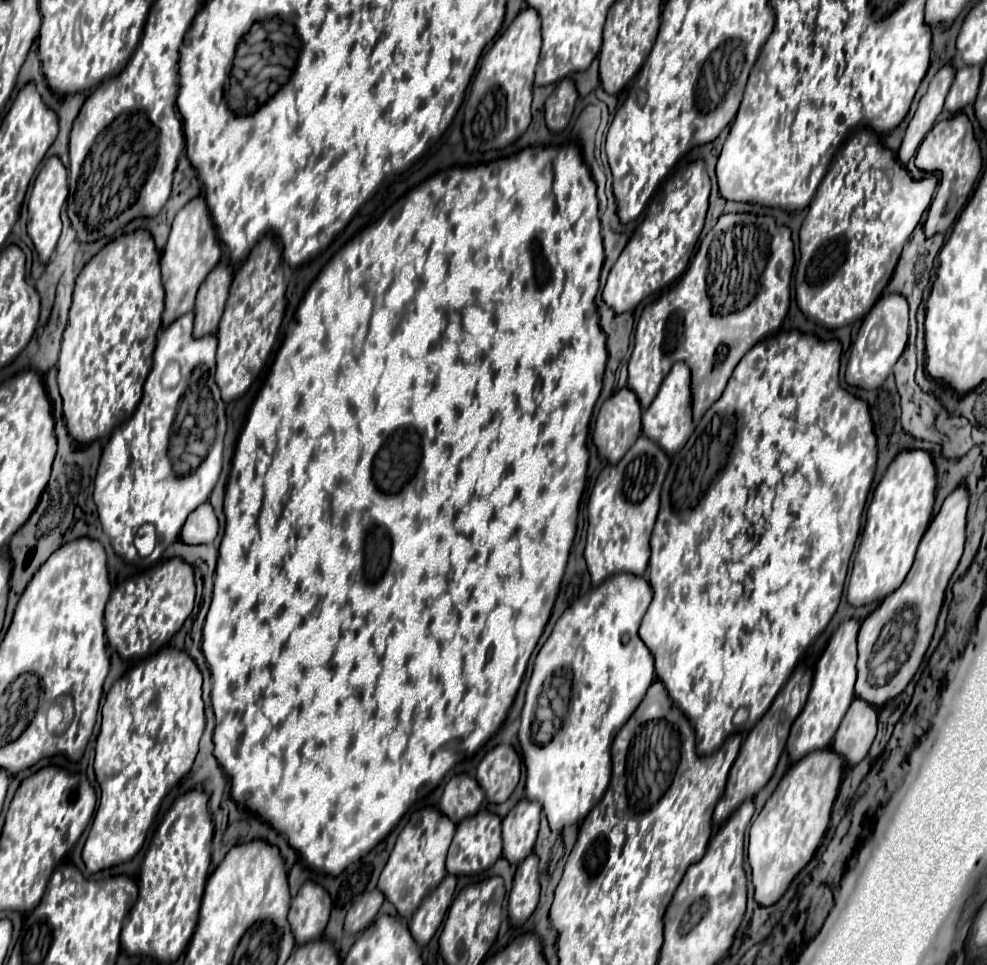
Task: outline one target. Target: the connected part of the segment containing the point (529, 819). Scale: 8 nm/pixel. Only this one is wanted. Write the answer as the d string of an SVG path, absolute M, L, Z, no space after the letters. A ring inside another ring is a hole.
M521 799L503 819L503 857L511 865L519 865L533 853L539 833L541 805L537 801Z

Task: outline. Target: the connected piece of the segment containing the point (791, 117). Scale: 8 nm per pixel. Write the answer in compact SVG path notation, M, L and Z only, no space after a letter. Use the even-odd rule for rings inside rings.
M773 29L761 49L757 65L749 75L739 113L717 161L719 193L727 201L799 211L807 209L815 197L815 191L833 157L825 157L825 153L821 153L821 125L813 125L813 101L801 101L801 97L805 97L805 89L809 89L809 81L805 81L805 73L797 77L797 69L805 69L805 49L801 49L801 37L797 37L797 33L789 33L789 29Z

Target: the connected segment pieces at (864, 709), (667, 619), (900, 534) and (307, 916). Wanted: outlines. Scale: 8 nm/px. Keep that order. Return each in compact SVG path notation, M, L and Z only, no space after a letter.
M857 697L849 707L849 713L845 715L845 721L841 723L841 729L837 731L833 749L837 755L845 759L849 767L853 767L867 757L875 735L877 735L877 709L865 705L865 701Z
M783 331L765 341L757 343L737 365L723 397L705 413L695 427L685 447L673 455L671 469L663 483L661 509L651 535L651 561L649 561L649 583L653 587L653 601L643 617L639 637L649 647L657 677L669 691L675 707L689 719L697 735L697 753L711 755L729 735L735 733L733 715L739 707L749 709L749 721L745 729L767 713L779 689L787 683L801 655L829 625L833 613L839 607L849 561L855 549L855 541L861 529L861 513L867 503L867 495L875 477L877 465L877 439L873 435L871 415L865 401L853 397L849 391L839 387L839 341L821 341L813 335L799 331Z
M903 451L889 465L881 483L875 489L867 509L867 523L861 545L853 561L847 601L853 607L863 607L883 601L905 581L921 537L925 535L935 501L935 467L925 451Z
M307 881L293 899L287 915L295 943L305 945L309 941L319 939L329 921L329 913L331 913L329 893L321 885Z

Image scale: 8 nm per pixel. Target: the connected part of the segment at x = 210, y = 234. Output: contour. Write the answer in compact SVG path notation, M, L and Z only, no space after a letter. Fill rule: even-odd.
M195 197L177 213L167 247L161 255L161 273L163 273L163 285L165 285L163 327L171 325L181 315L193 311L197 289L205 281L209 271L219 263L219 257L221 257L221 247L209 217L209 209L203 197Z

